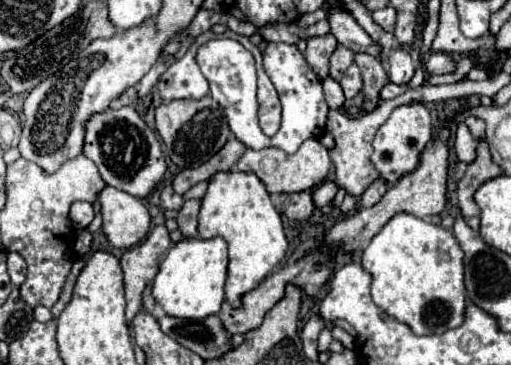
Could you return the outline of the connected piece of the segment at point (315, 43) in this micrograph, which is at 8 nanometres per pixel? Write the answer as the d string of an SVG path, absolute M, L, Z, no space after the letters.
M324 35L324 37L312 37L308 39L308 49L306 49L306 63L312 67L312 71L320 77L328 77L328 61L332 51L336 49L338 41L334 35Z

